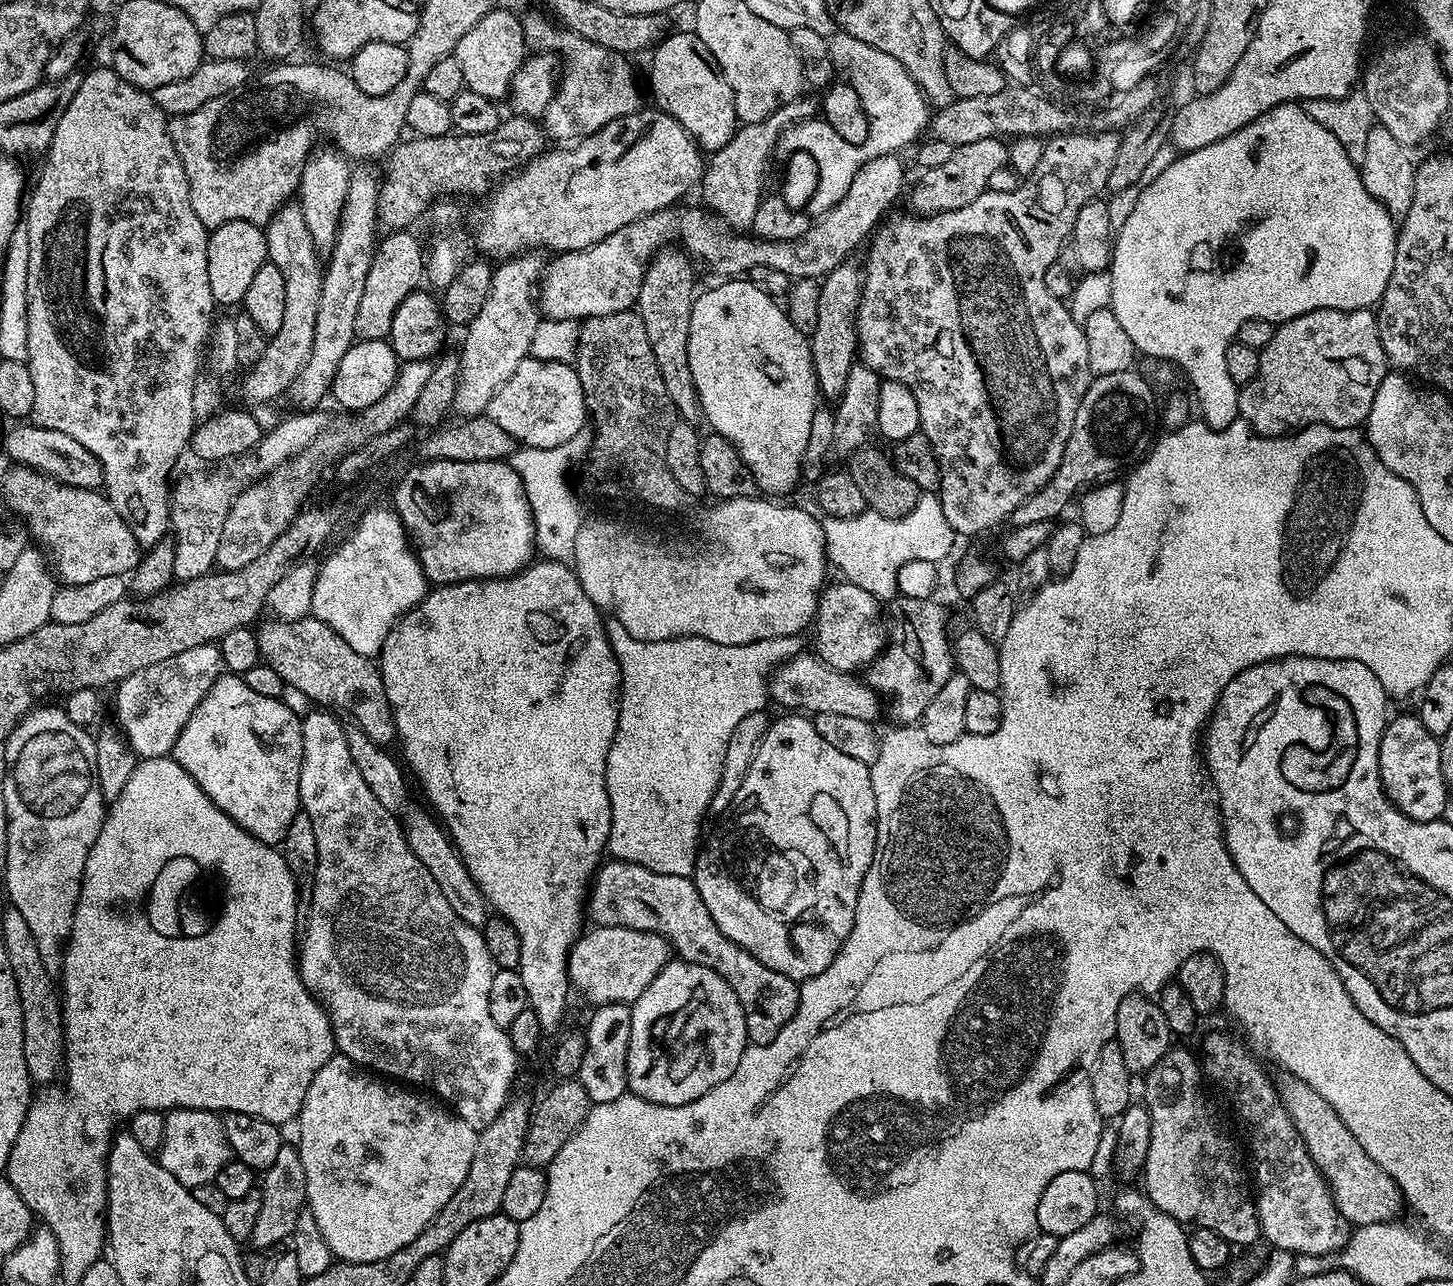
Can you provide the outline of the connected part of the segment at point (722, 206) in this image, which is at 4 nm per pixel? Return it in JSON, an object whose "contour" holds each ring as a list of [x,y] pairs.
{"contour":[[[807,98],[791,100],[782,106],[770,118],[762,122],[740,124],[736,133],[717,152],[711,153],[702,177],[704,200],[709,212],[719,216],[729,228],[733,230],[751,229],[754,213],[765,195],[764,171],[768,168],[768,159],[773,159],[776,144],[782,133],[794,124],[804,120],[811,120],[817,115],[818,104]]]}

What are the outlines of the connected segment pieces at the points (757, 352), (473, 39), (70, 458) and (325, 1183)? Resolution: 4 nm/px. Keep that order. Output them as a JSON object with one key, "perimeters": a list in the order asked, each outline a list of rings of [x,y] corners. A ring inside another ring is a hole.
{"perimeters":[[[[728,278],[704,292],[705,312],[693,311],[690,318],[690,374],[700,399],[703,419],[746,462],[757,489],[772,498],[784,498],[802,480],[802,457],[810,438],[810,422],[818,407],[816,375],[809,337],[801,334],[787,311],[773,297],[762,294],[747,278]]],[[[493,7],[482,22],[477,22],[458,42],[454,53],[458,66],[462,66],[464,87],[474,94],[482,94],[482,98],[500,102],[509,95],[512,79],[526,59],[524,42],[524,22],[508,8]]],[[[18,424],[12,429],[4,440],[4,448],[12,459],[13,463],[21,467],[28,467],[41,472],[46,476],[52,476],[61,484],[72,485],[78,489],[90,489],[97,491],[99,486],[103,483],[103,472],[101,470],[101,463],[94,458],[94,454],[87,450],[86,446],[82,446],[76,438],[71,438],[70,435],[58,430],[50,430],[37,424],[30,424],[30,426],[22,426],[26,424]]],[[[339,1054],[330,1057],[326,1066],[322,1066],[322,1070],[318,1070],[318,1074],[314,1074],[314,1082],[310,1082],[310,1090],[306,1090],[306,1098],[302,1102],[302,1110],[298,1117],[298,1125],[300,1124],[298,1151],[302,1158],[302,1170],[306,1170],[306,1194],[308,1195],[306,1208],[307,1211],[314,1214],[314,1219],[318,1222],[318,1228],[326,1240],[326,1245],[337,1261],[346,1264],[378,1262],[382,1258],[390,1258],[390,1254],[394,1254],[394,1250],[402,1250],[402,1246],[414,1242],[414,1238],[418,1238],[418,1234],[422,1234],[422,1230],[426,1230],[426,1226],[435,1218],[438,1210],[442,1210],[442,1206],[446,1206],[446,1202],[450,1202],[450,1198],[454,1198],[454,1190],[458,1190],[458,1186],[462,1186],[466,1173],[470,1171],[470,1162],[474,1158],[474,1146],[476,1145],[476,1132],[470,1126],[470,1122],[457,1116],[443,1103],[437,1102],[427,1095],[424,1097],[419,1094],[424,1095],[419,1091],[409,1090],[399,1083],[377,1078],[357,1066],[350,1058]]]]}

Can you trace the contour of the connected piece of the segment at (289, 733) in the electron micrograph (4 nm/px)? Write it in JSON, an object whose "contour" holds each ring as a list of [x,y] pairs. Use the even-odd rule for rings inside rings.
{"contour":[[[222,674],[210,686],[202,702],[190,714],[190,722],[178,734],[178,742],[171,750],[172,759],[202,786],[206,798],[222,810],[242,830],[264,844],[279,845],[290,822],[294,822],[300,806],[300,771],[302,770],[302,720],[284,705],[283,699],[265,698],[250,690],[236,674]]]}

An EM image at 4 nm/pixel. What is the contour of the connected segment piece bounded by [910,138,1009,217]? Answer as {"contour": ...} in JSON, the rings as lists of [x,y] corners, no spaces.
{"contour":[[[982,138],[982,142],[970,142],[961,148],[953,148],[943,166],[926,168],[919,173],[920,181],[912,188],[911,211],[921,217],[933,216],[936,212],[958,210],[974,202],[974,198],[987,189],[990,174],[1009,167],[1008,149],[1009,145],[1000,138]]]}

